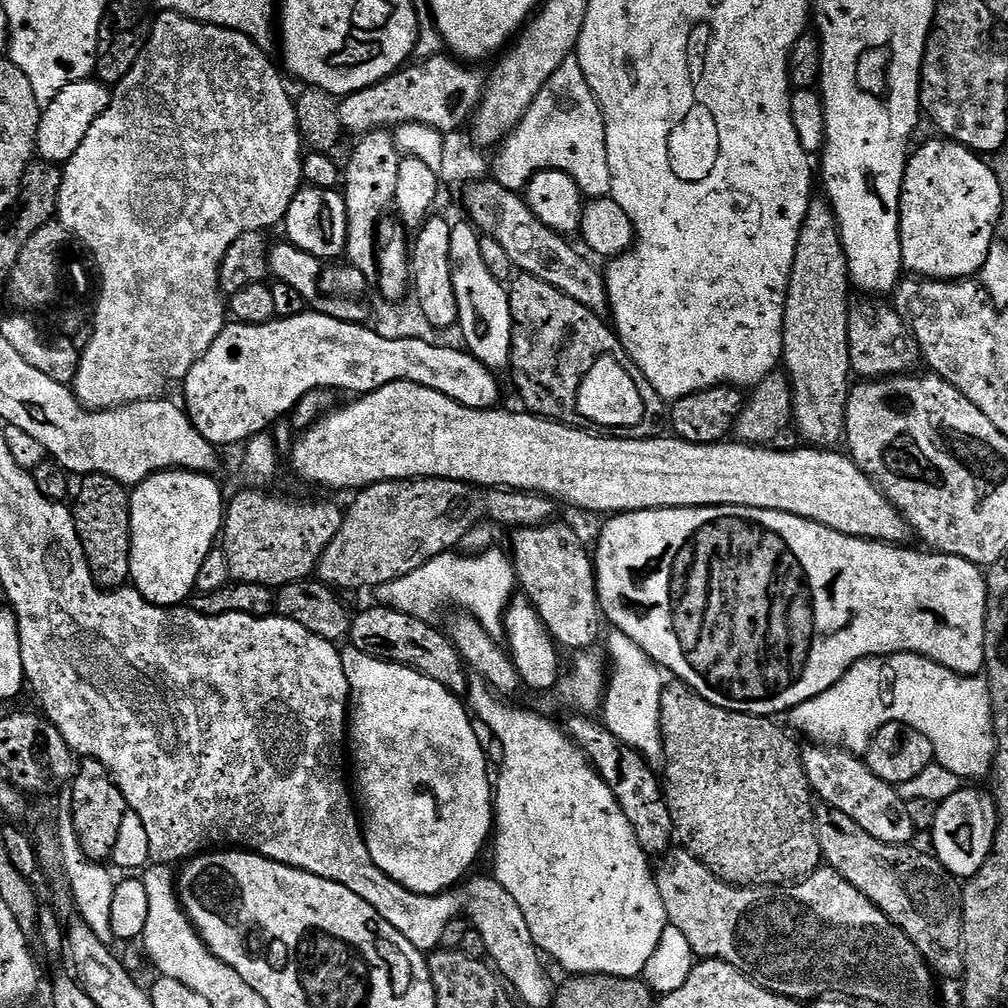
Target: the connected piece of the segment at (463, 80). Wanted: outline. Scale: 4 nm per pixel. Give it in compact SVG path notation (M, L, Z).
M443 55L432 56L421 64L409 63L374 86L343 97L338 110L341 129L345 133L353 132L356 138L408 123L420 123L443 134L461 131L475 116L476 108L484 98L486 80L472 69L475 67L451 55Z

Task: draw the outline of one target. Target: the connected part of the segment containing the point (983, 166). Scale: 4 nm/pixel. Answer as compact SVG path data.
M935 138L929 144L924 144L920 149L913 151L908 157L908 163L904 165L904 181L900 187L900 241L902 242L902 262L905 269L913 277L927 278L930 280L967 280L975 277L986 262L990 254L990 246L997 239L996 223L1000 220L1000 211L1004 208L1004 192L1000 189L1000 180L996 172L987 164L987 159L981 158L977 153L960 144L953 144L947 138Z

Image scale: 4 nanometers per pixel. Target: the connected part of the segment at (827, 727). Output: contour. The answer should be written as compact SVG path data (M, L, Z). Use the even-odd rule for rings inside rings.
M896 652L893 656L870 656L867 660L859 660L837 684L830 686L830 690L791 709L791 716L793 726L802 735L816 740L812 742L820 746L835 746L853 754L867 753L868 743L876 737L876 731L887 724L905 724L918 730L918 734L926 734L935 762L922 770L918 778L897 785L899 797L905 803L920 800L939 804L961 791L962 784L957 776L964 780L980 780L992 771L996 741L992 738L992 703L987 679L979 675L960 676L954 670L946 670L946 666L913 652Z

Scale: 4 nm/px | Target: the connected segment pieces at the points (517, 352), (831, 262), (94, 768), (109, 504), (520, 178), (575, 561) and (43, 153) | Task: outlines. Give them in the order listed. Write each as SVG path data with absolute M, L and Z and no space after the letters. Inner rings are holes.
M517 275L508 288L508 301L512 311L512 380L525 400L527 411L570 424L582 426L584 411L580 409L578 394L586 382L608 380L610 368L630 362L631 358L620 345L620 337L597 313L586 310L574 298L554 290L546 282L533 276ZM606 356L608 362L606 362ZM602 370L602 378L598 378Z
M814 198L808 203L806 210L806 218L802 222L802 230L798 234L798 246L794 250L794 266L790 274L790 282L788 283L788 297L786 298L786 306L784 307L784 355L782 357L782 368L786 373L788 380L792 384L792 418L794 428L800 431L801 441L807 442L812 446L836 446L841 443L844 436L844 415L846 414L846 406L848 405L848 393L850 391L850 383L848 378L853 375L850 364L850 350L847 342L847 326L848 311L850 307L850 297L848 298L848 288L850 289L850 277L848 274L848 259L844 253L842 246L842 238L840 237L840 227L836 225L836 215L832 209L832 205L827 199Z
M81 759L70 781L70 787L70 807L78 842L88 860L107 861L111 857L114 842L117 841L124 813L129 811L128 803L122 798L118 786L112 781L112 776L97 760Z
M86 476L79 481L80 489L75 489L74 500L76 496L76 504L72 508L72 517L76 520L76 529L78 530L78 538L82 542L82 550L86 554L86 562L90 566L90 574L94 578L94 582L98 587L105 590L111 590L113 588L123 588L129 583L132 571L130 570L130 550L132 549L132 527L130 526L130 514L132 509L130 507L130 496L126 491L125 485L117 484L114 478L109 476Z
M575 58L562 62L562 66L550 74L550 82L538 90L538 98L534 98L524 117L504 137L498 151L496 161L493 159L490 164L490 176L511 192L524 190L532 176L540 171L564 171L585 197L612 195L604 115Z
M549 522L537 528L518 528L511 533L512 552L510 559L516 574L516 582L519 591L528 595L530 603L536 607L540 615L539 623L545 632L556 641L561 649L576 648L575 650L588 650L592 643L600 636L600 624L602 625L602 613L600 611L600 599L596 593L596 573L594 560L584 549L580 536L572 528L564 524Z
M92 78L66 86L66 90L59 92L40 113L40 125L36 135L36 156L49 164L57 166L67 164L74 150L82 146L82 138L86 138L89 124L93 124L102 115L111 100L112 92L109 85L99 83Z

